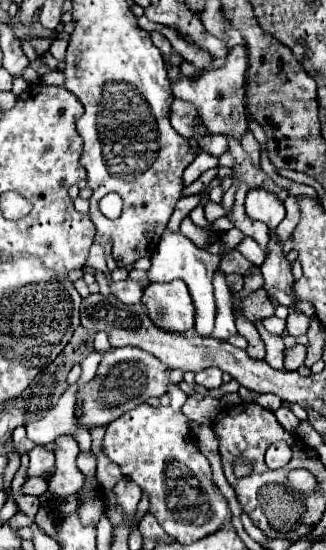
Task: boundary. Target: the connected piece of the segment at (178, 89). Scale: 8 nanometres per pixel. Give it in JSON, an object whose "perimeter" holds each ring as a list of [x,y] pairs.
{"perimeter":[[[236,46],[228,56],[226,64],[218,70],[208,70],[200,72],[198,76],[186,78],[178,74],[178,80],[172,84],[174,96],[194,102],[202,114],[202,122],[210,132],[224,134],[224,136],[234,136],[242,138],[246,134],[246,114],[244,114],[244,72],[248,68],[248,58],[246,58],[246,48]]]}

